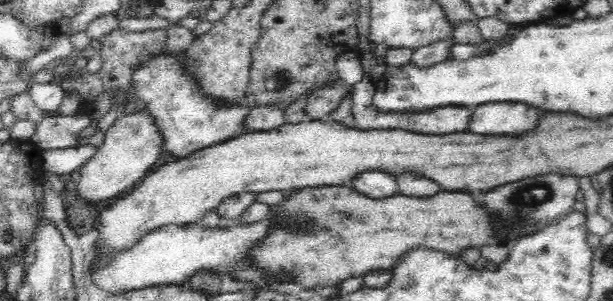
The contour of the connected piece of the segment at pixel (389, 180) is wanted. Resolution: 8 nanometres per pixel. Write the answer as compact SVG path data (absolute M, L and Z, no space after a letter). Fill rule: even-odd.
M367 170L355 175L350 186L369 198L385 198L398 192L394 175L381 170Z

